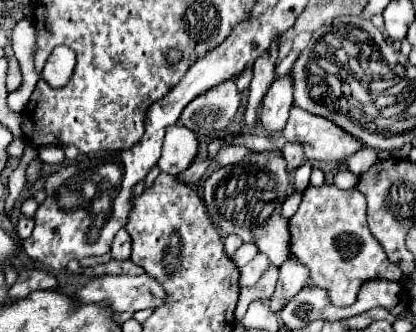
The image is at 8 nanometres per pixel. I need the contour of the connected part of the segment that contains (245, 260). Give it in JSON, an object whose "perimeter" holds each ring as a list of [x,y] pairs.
{"perimeter":[[[242,244],[232,256],[232,260],[237,268],[242,268],[253,260],[255,254],[257,254],[257,246],[255,244]]]}

